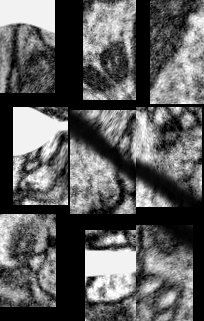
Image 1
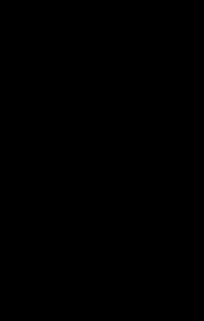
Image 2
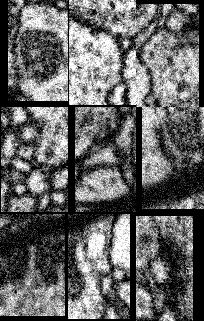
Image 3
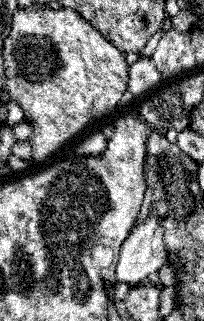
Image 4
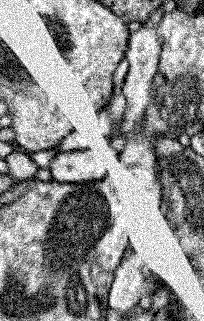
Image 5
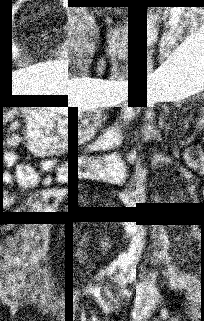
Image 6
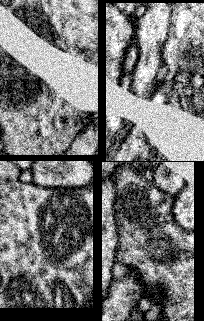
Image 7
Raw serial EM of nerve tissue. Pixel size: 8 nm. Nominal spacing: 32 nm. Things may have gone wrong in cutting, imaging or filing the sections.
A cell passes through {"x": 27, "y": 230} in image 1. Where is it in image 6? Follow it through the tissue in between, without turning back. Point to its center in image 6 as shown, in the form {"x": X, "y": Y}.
{"x": 147, "y": 294}

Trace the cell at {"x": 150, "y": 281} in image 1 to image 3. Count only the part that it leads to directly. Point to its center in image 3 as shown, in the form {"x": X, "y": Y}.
{"x": 18, "y": 115}

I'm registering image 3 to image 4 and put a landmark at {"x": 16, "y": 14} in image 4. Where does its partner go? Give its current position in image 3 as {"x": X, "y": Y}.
{"x": 24, "y": 11}

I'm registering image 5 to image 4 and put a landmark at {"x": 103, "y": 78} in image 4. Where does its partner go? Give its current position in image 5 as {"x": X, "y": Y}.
{"x": 103, "y": 51}

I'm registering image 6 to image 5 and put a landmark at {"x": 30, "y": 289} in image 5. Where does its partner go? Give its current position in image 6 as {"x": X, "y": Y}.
{"x": 43, "y": 309}

